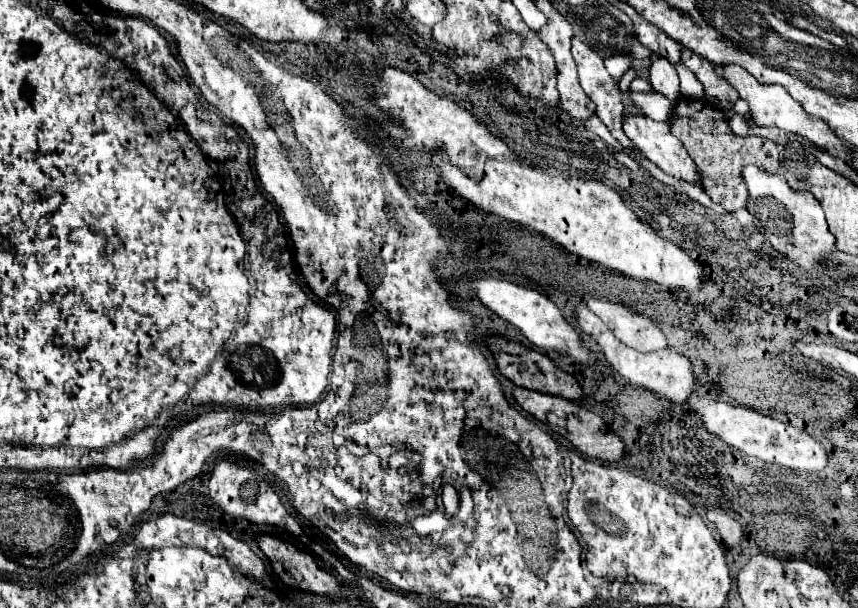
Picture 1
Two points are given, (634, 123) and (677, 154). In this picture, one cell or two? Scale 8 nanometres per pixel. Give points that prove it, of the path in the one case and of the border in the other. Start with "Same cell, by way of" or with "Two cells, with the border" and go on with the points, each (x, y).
Same cell, by way of (639, 120), (656, 138)

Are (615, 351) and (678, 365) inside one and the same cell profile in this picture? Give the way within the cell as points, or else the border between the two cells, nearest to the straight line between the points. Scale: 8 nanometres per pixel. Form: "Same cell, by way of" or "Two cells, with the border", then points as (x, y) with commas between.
Same cell, by way of (644, 368)

